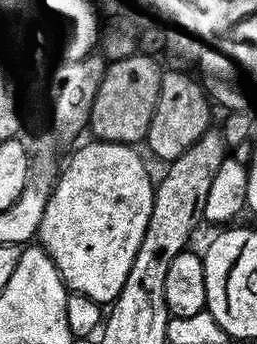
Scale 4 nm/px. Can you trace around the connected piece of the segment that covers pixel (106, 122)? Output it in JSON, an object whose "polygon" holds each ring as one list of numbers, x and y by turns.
{"polygon":[[139,54,126,58,126,62,108,64,104,69,104,77,98,86,98,94,94,98,92,113,88,119,90,132,97,141,105,144,139,145,148,135,150,118,154,114,154,106,158,102,160,77,162,68,150,56]]}

